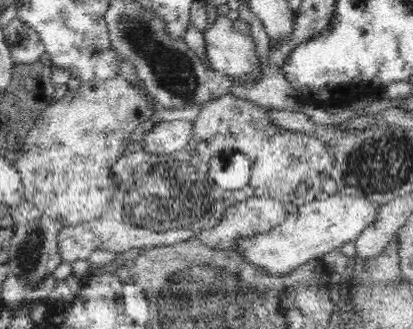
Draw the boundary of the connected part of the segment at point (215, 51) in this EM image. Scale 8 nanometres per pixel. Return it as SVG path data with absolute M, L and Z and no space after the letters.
M228 16L218 18L215 24L209 24L203 33L205 39L205 55L213 70L221 71L234 80L235 84L253 86L263 78L263 70L256 56L256 43L250 34L235 31L233 22Z

